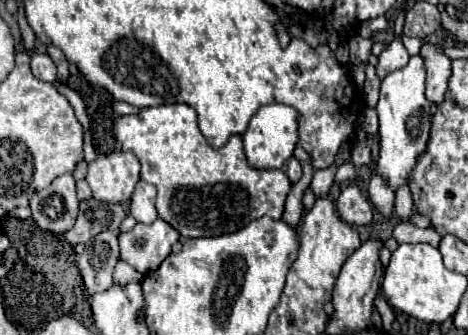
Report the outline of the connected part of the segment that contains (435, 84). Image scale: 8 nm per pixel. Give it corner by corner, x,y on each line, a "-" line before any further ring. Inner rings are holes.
425,43
421,47
425,69
427,69
427,99
433,103
441,103
447,91
447,81
451,77
451,59
443,53
439,45

